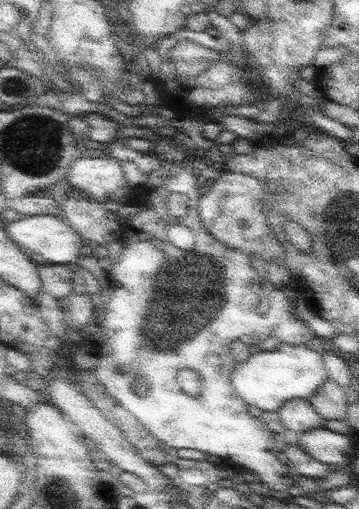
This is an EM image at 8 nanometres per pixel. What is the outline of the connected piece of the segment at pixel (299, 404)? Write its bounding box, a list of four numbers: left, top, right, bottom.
[277,398,324,433]

